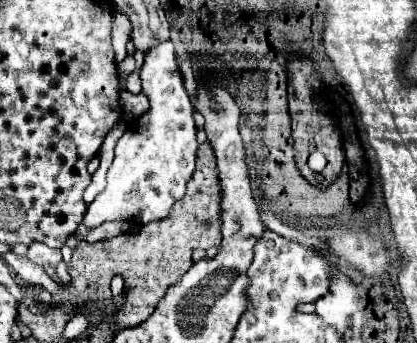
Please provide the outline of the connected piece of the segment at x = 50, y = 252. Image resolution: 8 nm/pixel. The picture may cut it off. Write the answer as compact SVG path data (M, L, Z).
M38 242L28 246L26 256L28 256L30 262L34 262L38 266L52 266L52 268L56 268L60 264L60 260L62 260L62 254L60 254L58 248L50 248L50 246L38 244Z

